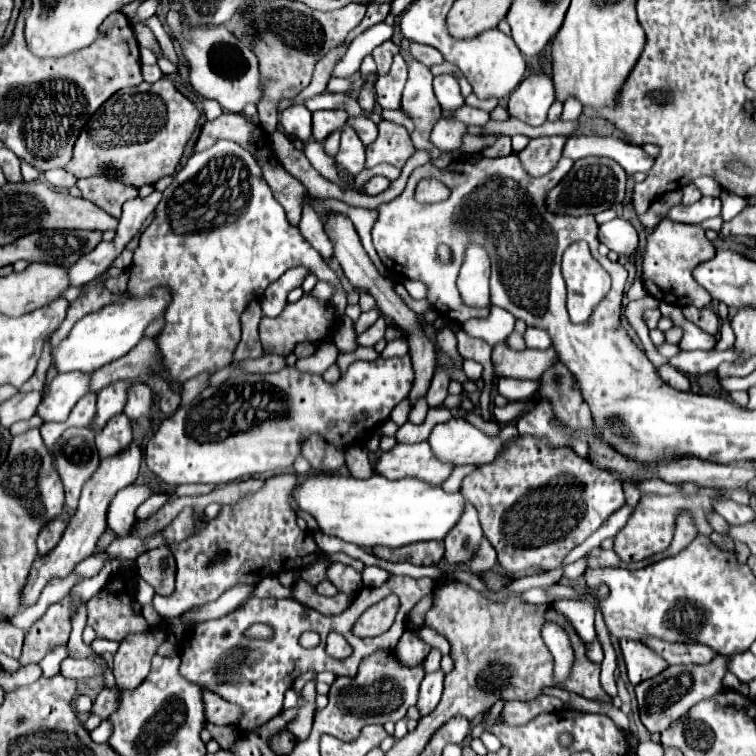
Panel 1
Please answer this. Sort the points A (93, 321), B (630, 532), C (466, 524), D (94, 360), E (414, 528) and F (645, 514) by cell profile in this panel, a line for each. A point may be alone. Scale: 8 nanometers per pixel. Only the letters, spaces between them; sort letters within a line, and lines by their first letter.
A D
B F
C
E

